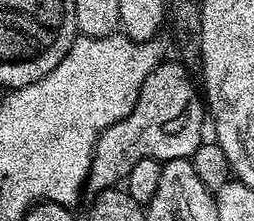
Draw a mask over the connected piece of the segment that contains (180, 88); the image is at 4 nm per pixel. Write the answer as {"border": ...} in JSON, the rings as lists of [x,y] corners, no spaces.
{"border":[[[178,61],[155,64],[140,87],[136,107],[98,136],[90,160],[90,172],[86,175],[85,192],[93,195],[121,186],[128,171],[132,171],[140,159],[164,162],[177,157],[193,158],[196,147],[204,140],[202,117],[204,121],[204,101],[189,71]]]}

